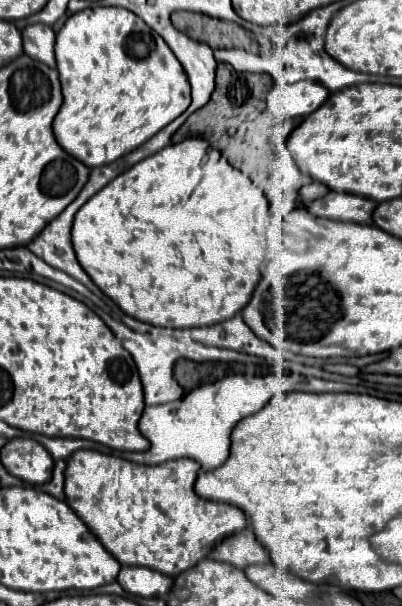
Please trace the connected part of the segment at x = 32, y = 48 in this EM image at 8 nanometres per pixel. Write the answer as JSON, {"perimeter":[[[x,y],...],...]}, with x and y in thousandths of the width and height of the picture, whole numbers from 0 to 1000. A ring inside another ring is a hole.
{"perimeter":[[[67,41],[57,51],[57,81],[62,91],[92,97],[122,111],[137,111],[137,51],[122,41]]]}

